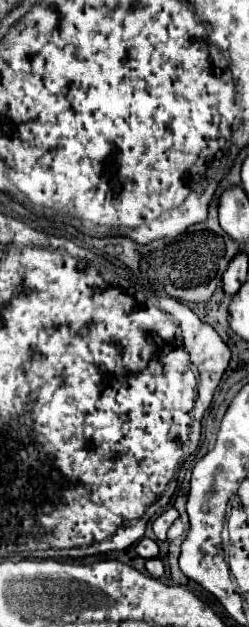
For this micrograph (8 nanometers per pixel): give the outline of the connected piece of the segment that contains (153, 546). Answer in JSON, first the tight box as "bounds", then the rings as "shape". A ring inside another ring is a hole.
{"bounds":[136,539,158,559],"shape":[[[140,539],[140,543],[136,545],[136,553],[144,559],[152,559],[152,557],[158,557],[158,543],[154,539]]]}

